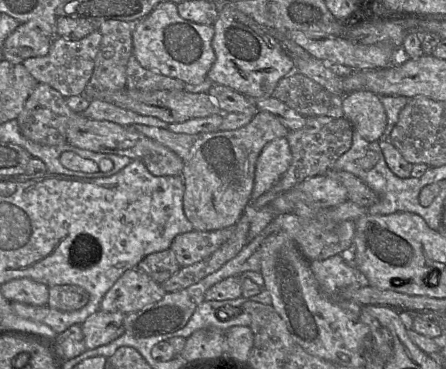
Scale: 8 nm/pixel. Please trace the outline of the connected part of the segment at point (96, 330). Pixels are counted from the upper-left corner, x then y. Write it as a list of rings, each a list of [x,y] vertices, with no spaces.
[[[98,310],[86,318],[82,326],[87,349],[107,345],[125,333],[122,312]]]

